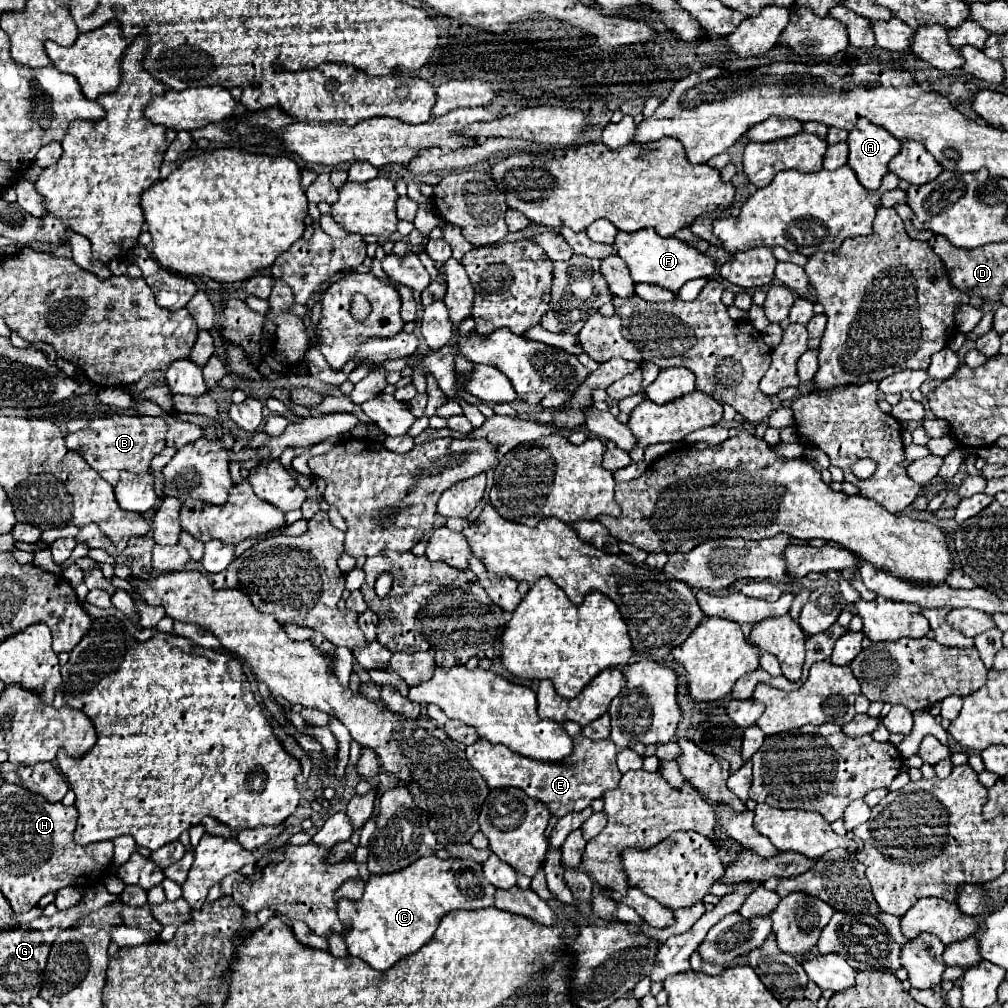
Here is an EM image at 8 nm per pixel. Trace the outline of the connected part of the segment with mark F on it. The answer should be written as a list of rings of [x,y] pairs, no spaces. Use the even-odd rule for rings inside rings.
[[[640,229],[636,233],[620,231],[616,235],[614,247],[616,247],[618,255],[626,261],[634,283],[654,283],[672,293],[678,293],[680,287],[690,279],[710,277],[716,273],[716,263],[710,255],[704,255],[704,253],[696,251],[694,247],[684,245],[684,241],[680,241],[676,237],[670,237],[670,239],[660,237],[654,229]]]

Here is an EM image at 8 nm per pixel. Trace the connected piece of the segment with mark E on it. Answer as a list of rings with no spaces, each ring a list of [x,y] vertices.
[[[564,721],[560,727],[572,737],[574,749],[568,759],[560,763],[544,763],[530,757],[520,757],[508,747],[494,745],[486,739],[478,739],[474,745],[466,747],[466,757],[470,765],[484,777],[488,787],[518,787],[528,797],[534,797],[548,805],[550,813],[556,817],[564,817],[572,811],[586,809],[594,799],[602,799],[606,791],[616,789],[622,773],[616,767],[616,749],[610,739],[592,741],[582,735],[582,729],[574,721]]]

